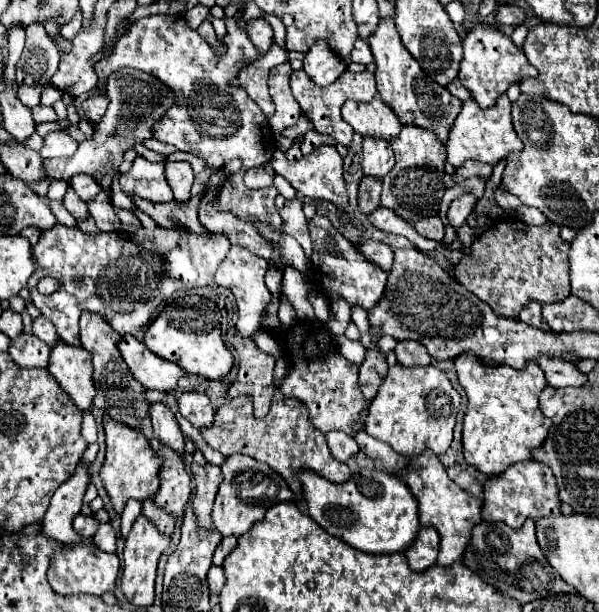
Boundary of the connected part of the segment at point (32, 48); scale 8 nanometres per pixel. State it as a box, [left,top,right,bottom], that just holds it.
[17,27,59,85]

